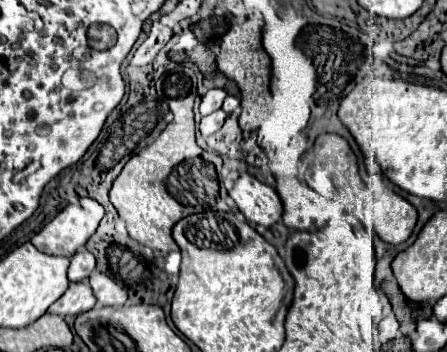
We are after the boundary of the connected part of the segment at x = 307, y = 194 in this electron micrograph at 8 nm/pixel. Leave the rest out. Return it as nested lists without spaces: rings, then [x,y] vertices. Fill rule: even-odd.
[[[279,177],[277,193],[283,201],[283,223],[297,231],[315,231],[329,221],[333,203],[309,189],[301,179]]]

